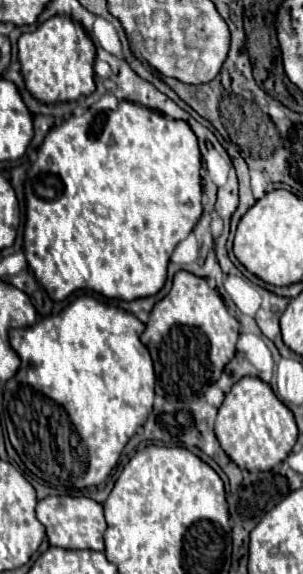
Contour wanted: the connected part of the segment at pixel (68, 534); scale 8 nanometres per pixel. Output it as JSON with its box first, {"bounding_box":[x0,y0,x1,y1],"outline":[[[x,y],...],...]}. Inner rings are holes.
{"bounding_box":[37,497,107,551],"outline":[[[45,497],[37,503],[37,519],[45,525],[47,539],[53,547],[103,551],[103,531],[107,527],[103,505],[89,497]]]}

